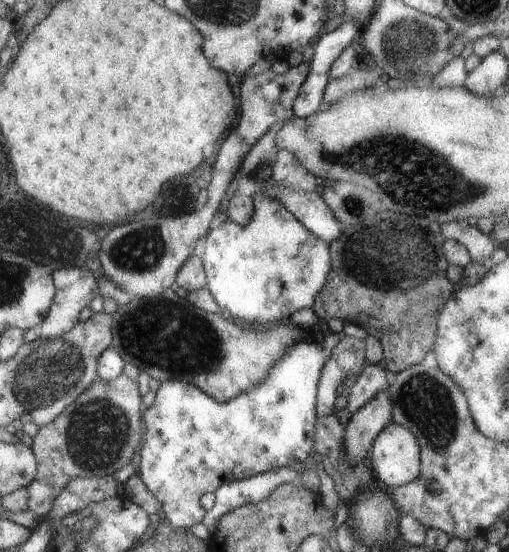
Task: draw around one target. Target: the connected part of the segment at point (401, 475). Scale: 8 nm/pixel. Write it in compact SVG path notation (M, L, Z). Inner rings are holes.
M390 421L371 443L366 455L367 467L371 469L374 481L384 483L388 490L397 485L405 485L415 479L419 473L419 450L420 444L411 435L411 431L403 425Z

